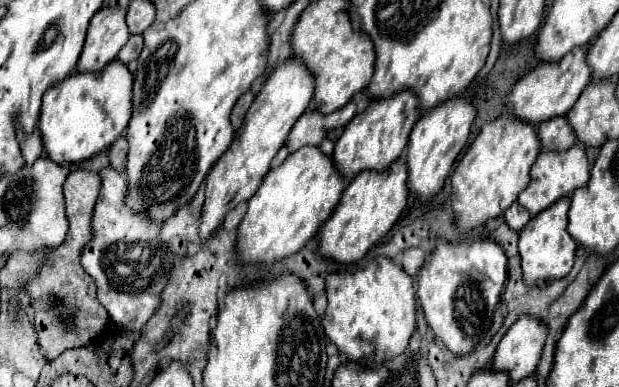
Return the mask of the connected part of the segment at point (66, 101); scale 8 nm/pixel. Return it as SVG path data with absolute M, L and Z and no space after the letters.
M114 60L102 72L72 74L44 94L38 130L50 160L62 166L84 162L110 144L126 130L132 116L132 74L130 70Z

